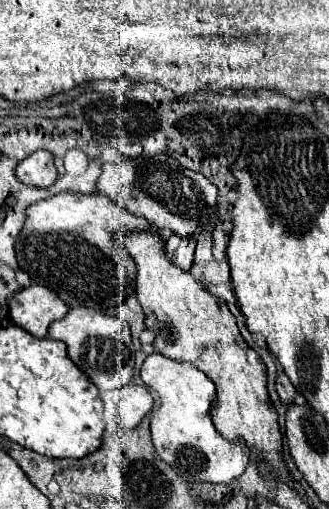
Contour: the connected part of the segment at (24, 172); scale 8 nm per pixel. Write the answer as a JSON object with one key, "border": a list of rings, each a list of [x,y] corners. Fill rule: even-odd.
{"border":[[[36,151],[18,163],[16,177],[30,187],[48,189],[58,177],[58,173],[56,173],[52,155],[48,151]]]}

